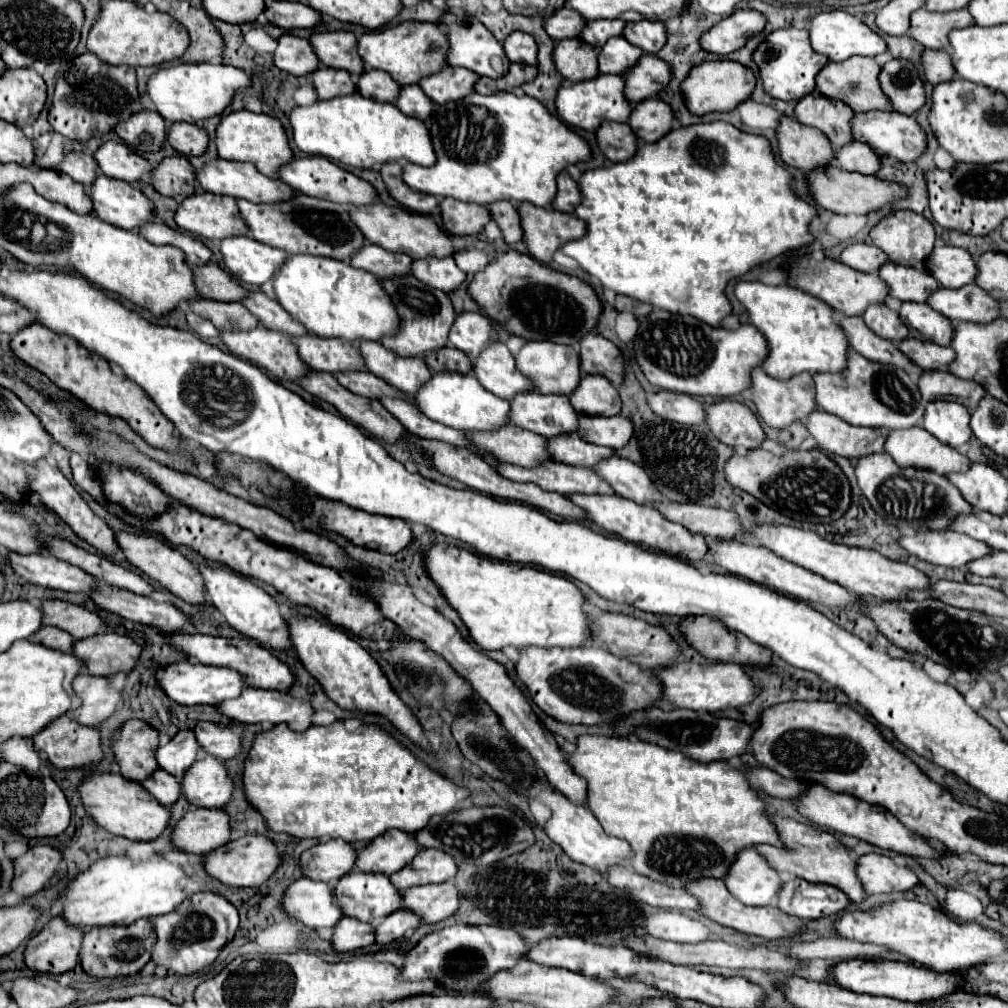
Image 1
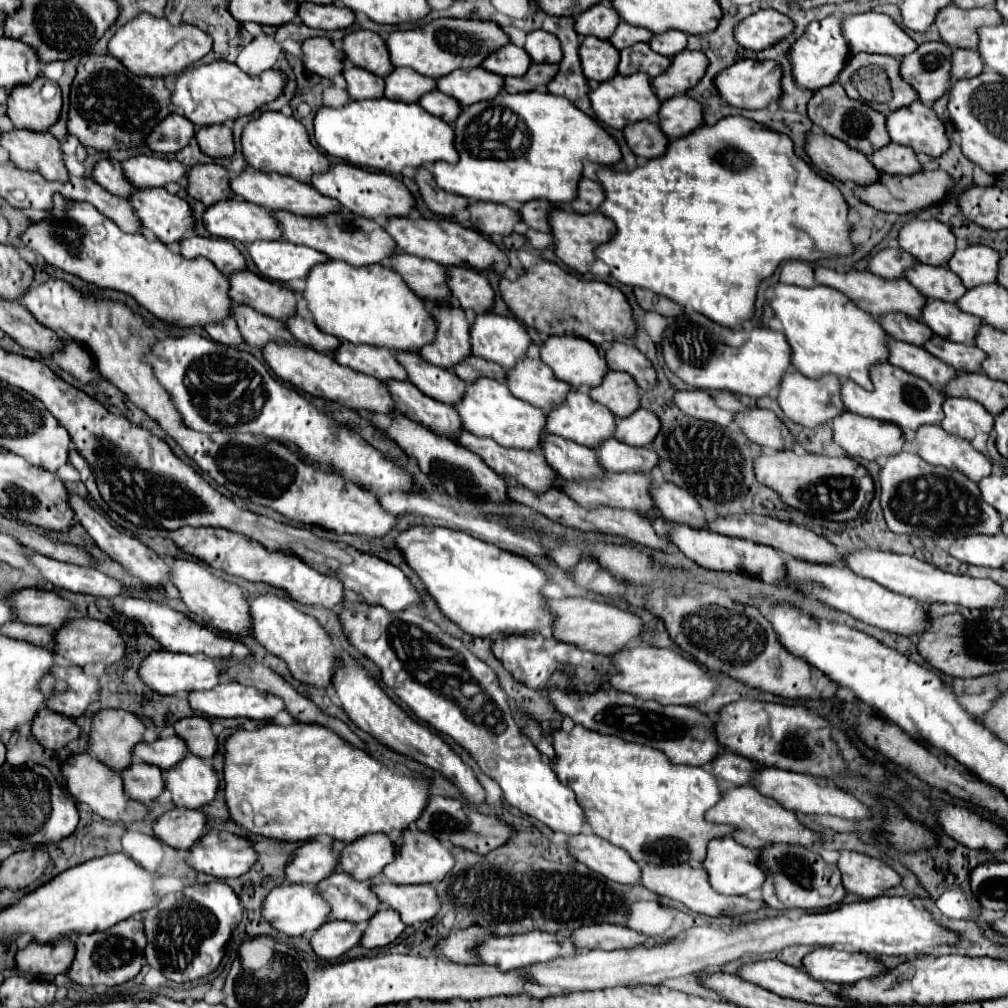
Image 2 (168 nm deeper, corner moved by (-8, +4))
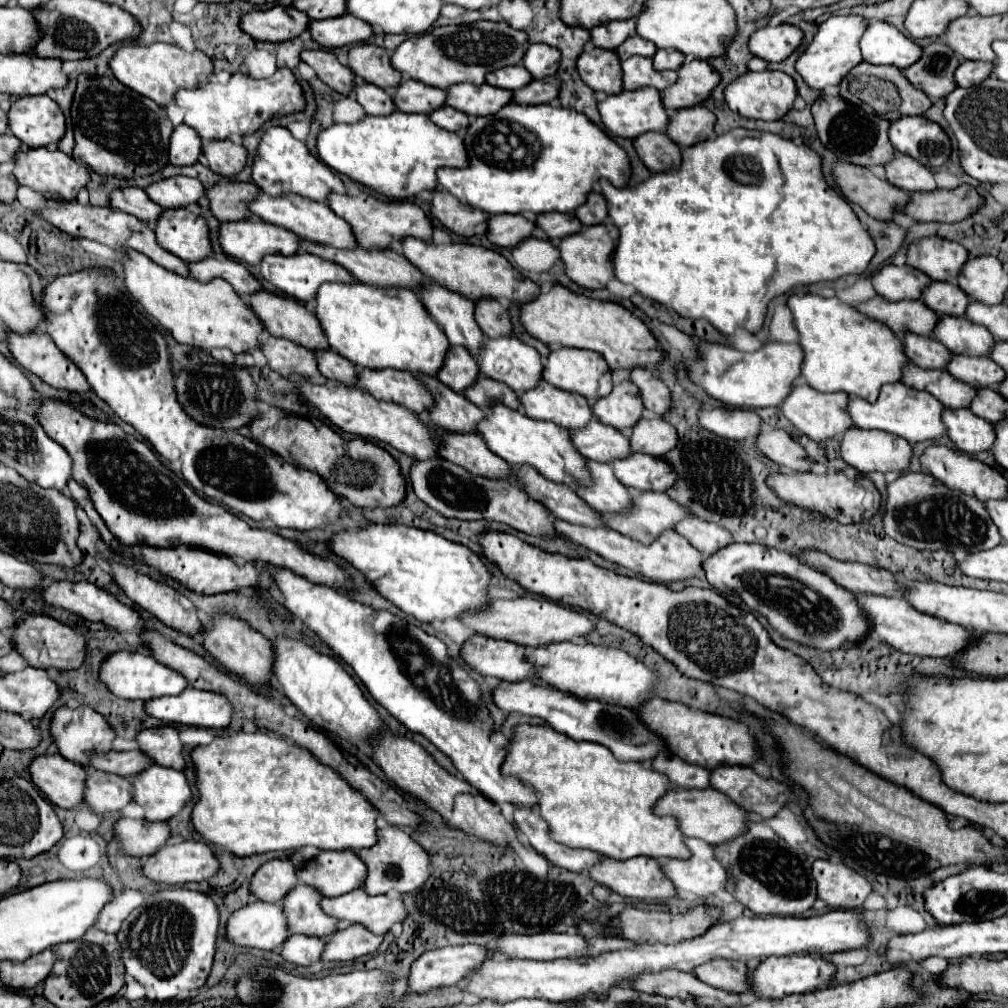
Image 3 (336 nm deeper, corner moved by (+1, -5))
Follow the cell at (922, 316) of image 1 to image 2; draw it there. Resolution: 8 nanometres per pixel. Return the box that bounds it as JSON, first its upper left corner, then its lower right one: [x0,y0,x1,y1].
[922,300,982,344]

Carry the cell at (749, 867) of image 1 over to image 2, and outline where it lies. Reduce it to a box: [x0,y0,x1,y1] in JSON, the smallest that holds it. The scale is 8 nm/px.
[702,836,764,894]

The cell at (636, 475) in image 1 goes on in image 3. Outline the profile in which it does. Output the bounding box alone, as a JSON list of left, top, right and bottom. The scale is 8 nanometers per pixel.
[675,515,731,555]

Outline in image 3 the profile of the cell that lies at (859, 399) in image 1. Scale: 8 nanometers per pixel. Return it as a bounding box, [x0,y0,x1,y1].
[847,381,945,443]

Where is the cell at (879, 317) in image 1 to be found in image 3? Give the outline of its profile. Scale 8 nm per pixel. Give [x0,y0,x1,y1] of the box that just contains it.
[903,333,949,369]

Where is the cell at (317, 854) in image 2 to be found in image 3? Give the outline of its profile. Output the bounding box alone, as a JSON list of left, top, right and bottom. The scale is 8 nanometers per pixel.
[251,859,297,903]

